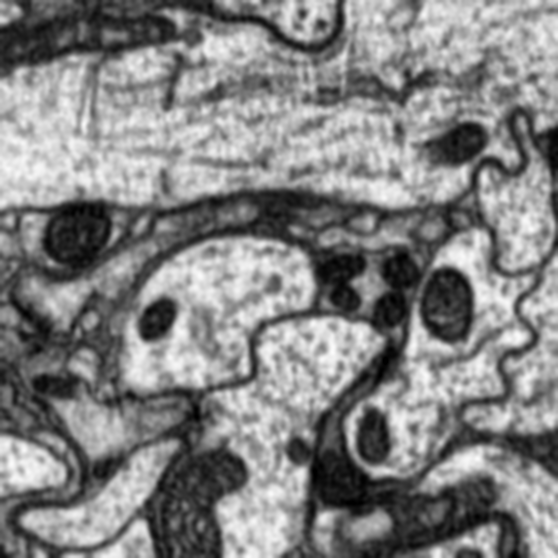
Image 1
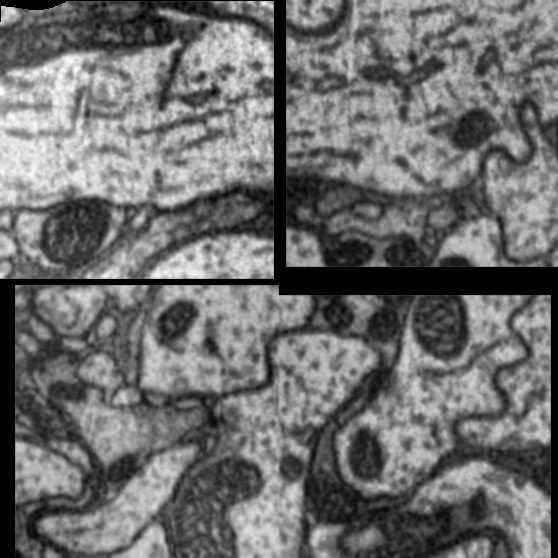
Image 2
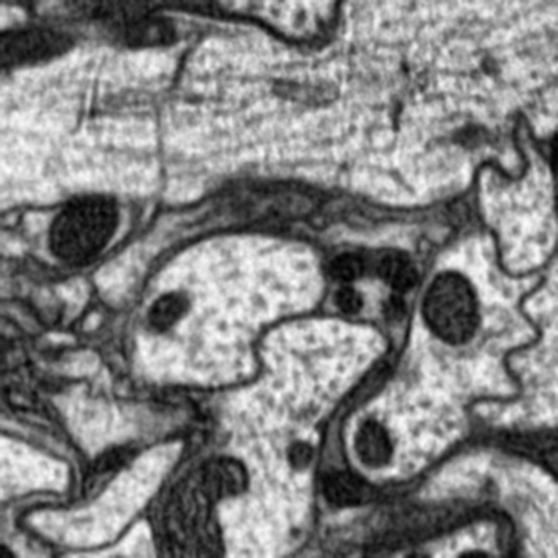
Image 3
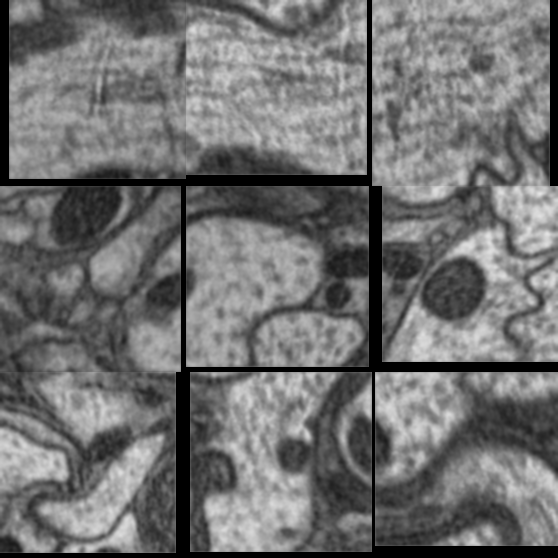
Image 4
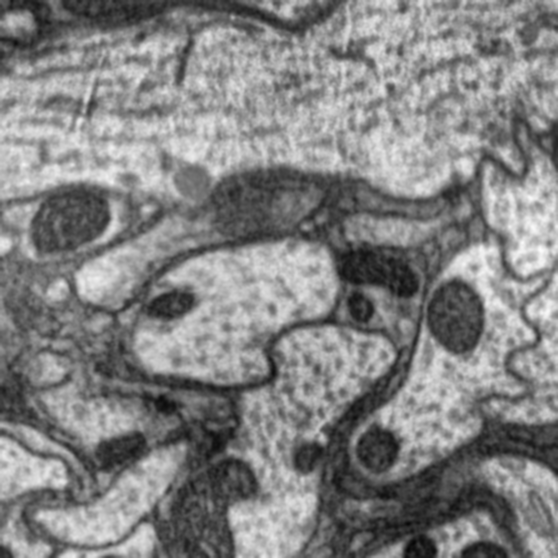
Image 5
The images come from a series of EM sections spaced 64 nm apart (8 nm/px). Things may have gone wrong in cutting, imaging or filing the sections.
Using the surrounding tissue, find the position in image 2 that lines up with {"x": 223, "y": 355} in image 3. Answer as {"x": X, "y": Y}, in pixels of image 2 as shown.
{"x": 237, "y": 361}

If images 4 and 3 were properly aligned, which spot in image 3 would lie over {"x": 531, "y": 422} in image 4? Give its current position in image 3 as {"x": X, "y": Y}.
{"x": 534, "y": 441}

